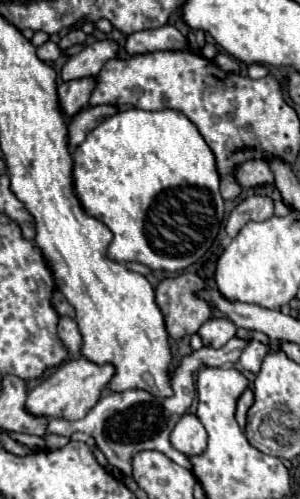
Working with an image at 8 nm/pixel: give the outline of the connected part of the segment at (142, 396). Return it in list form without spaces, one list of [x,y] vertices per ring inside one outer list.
[[[231,338],[223,348],[201,348],[197,352],[191,352],[189,356],[185,356],[179,364],[179,368],[173,372],[171,384],[175,390],[173,398],[155,398],[149,392],[143,390],[127,390],[123,394],[105,394],[89,412],[85,418],[69,422],[69,420],[49,420],[47,422],[47,434],[57,434],[57,436],[71,436],[75,432],[83,432],[87,436],[91,436],[97,446],[101,448],[101,452],[107,456],[109,464],[119,468],[123,474],[129,476],[129,468],[131,468],[131,458],[137,452],[143,450],[159,450],[165,456],[169,456],[173,462],[177,462],[179,466],[191,470],[189,458],[185,458],[181,452],[177,452],[173,448],[173,444],[169,442],[169,434],[173,430],[173,422],[177,422],[191,406],[193,398],[195,398],[195,382],[193,382],[193,372],[201,366],[223,366],[223,364],[235,364],[241,356],[241,350],[247,346],[245,340],[241,338]]]

